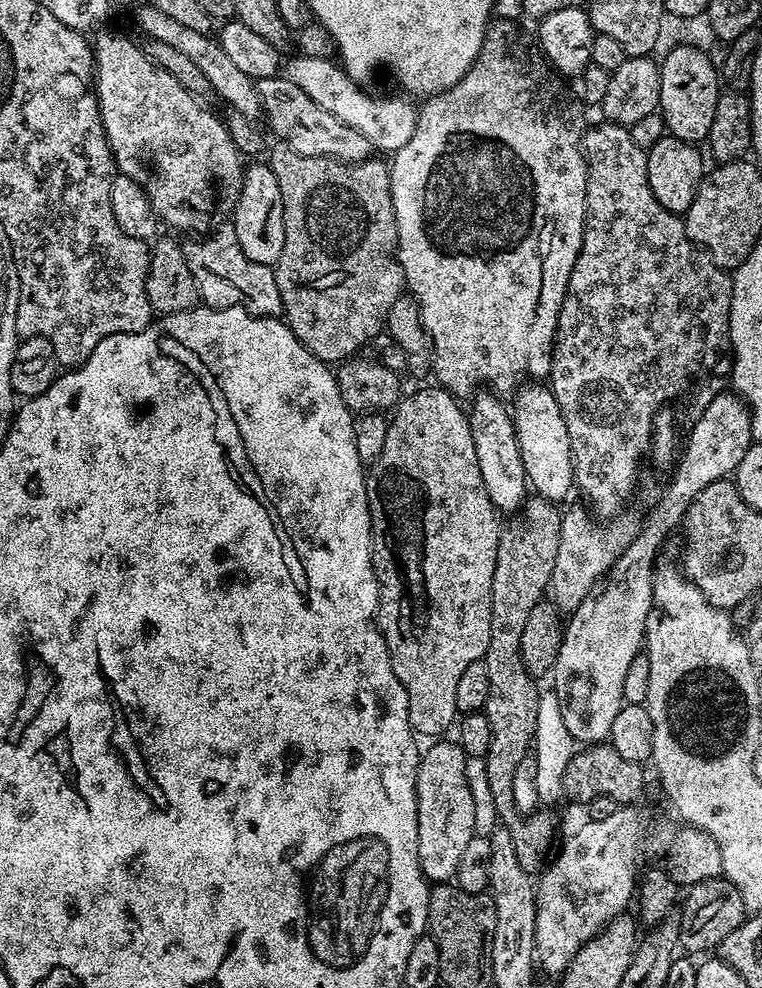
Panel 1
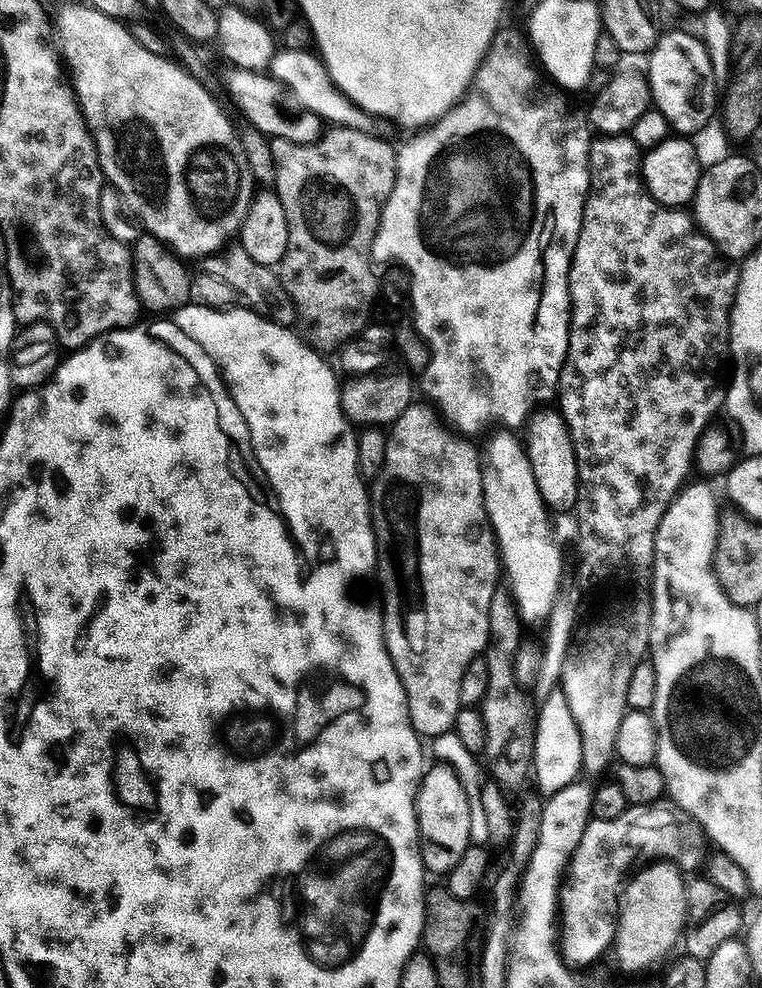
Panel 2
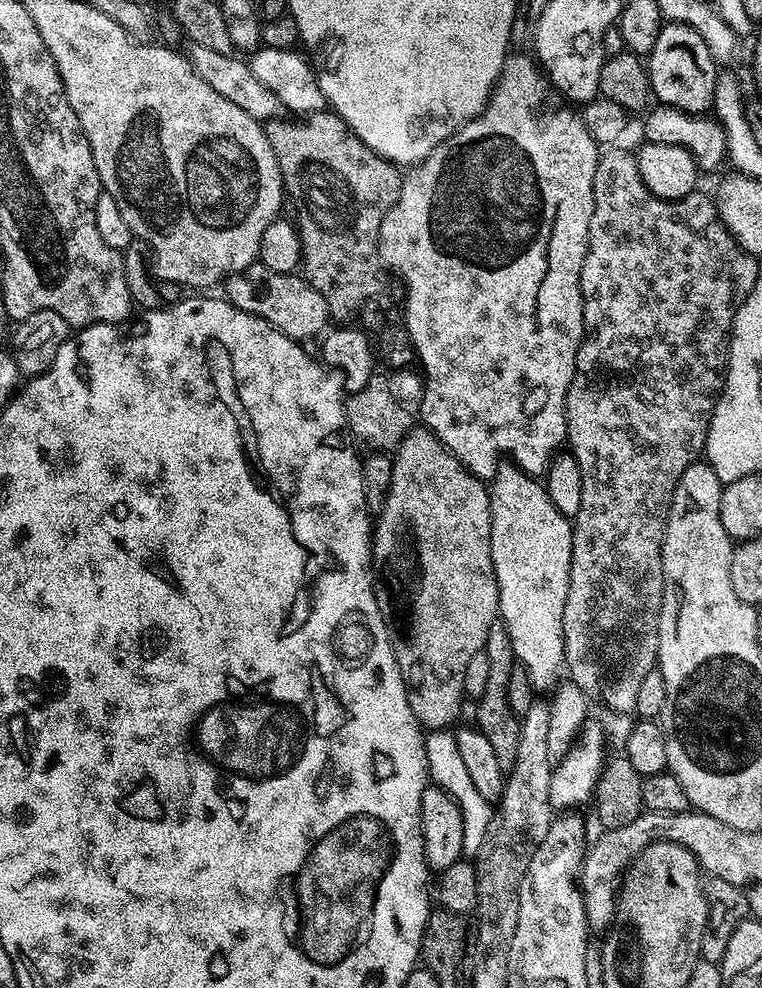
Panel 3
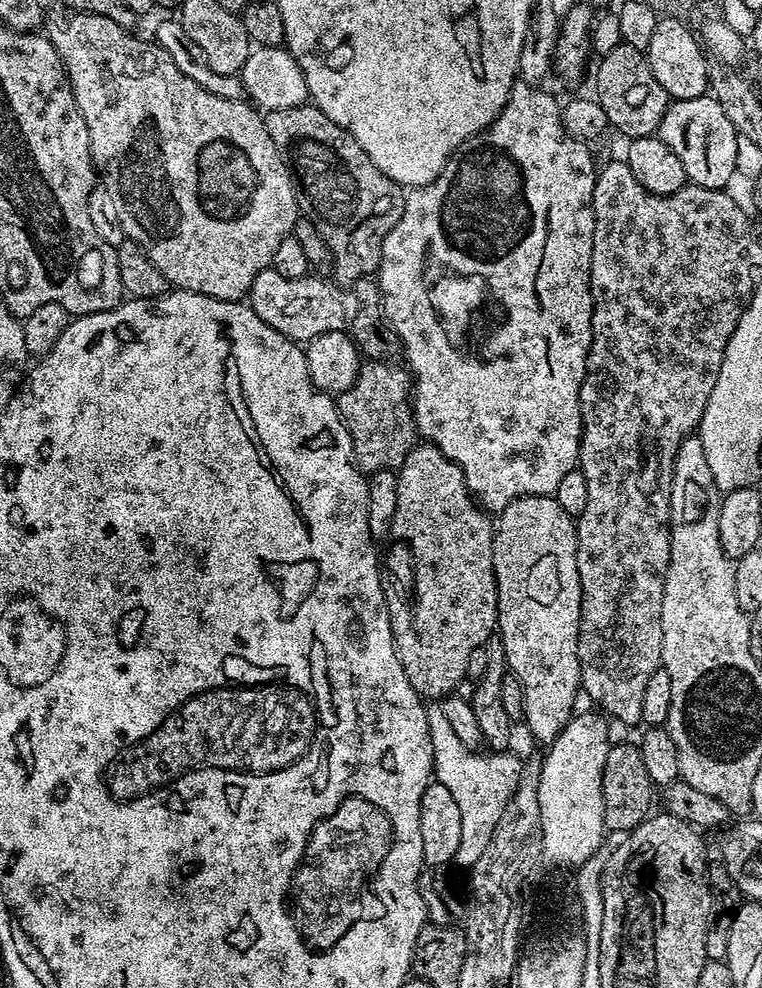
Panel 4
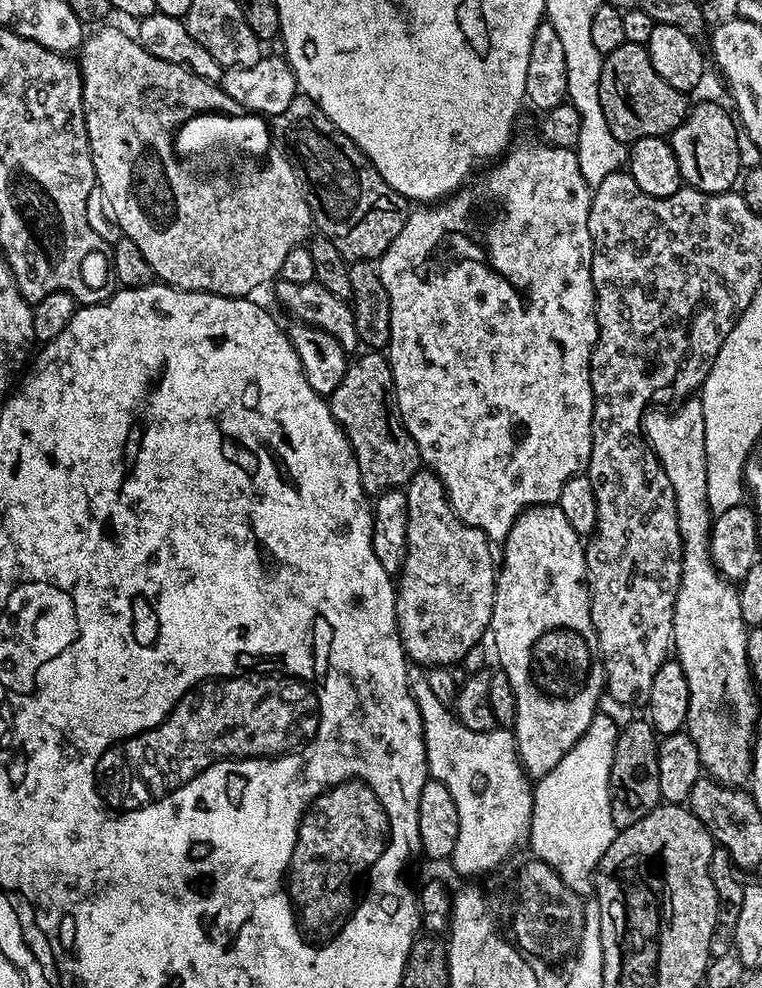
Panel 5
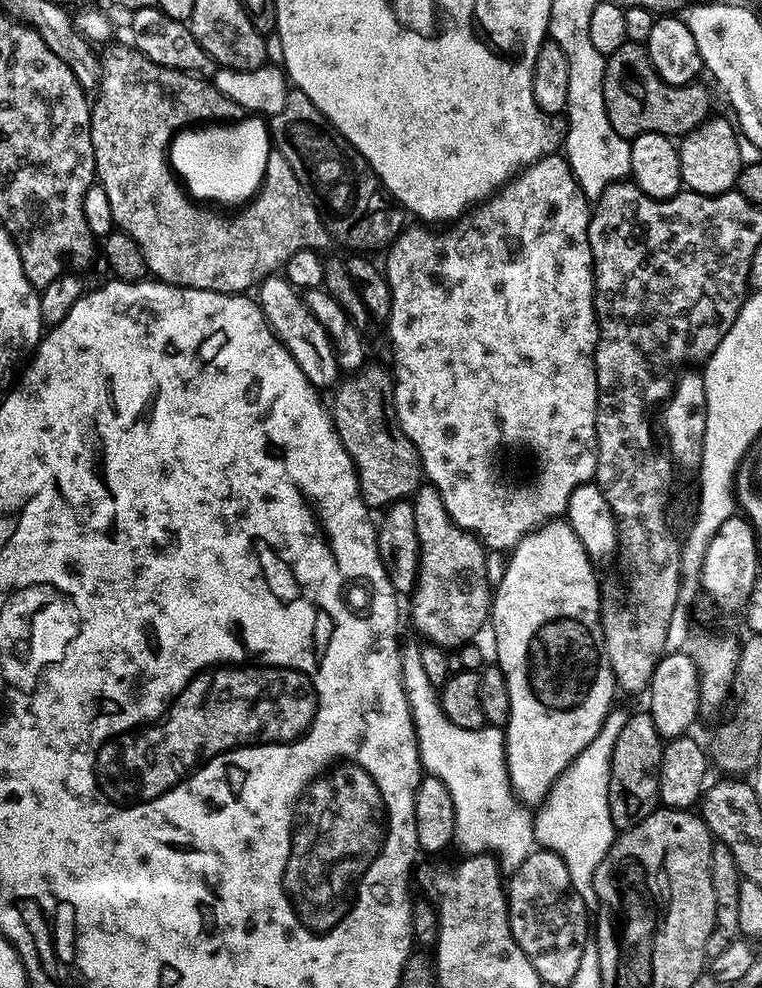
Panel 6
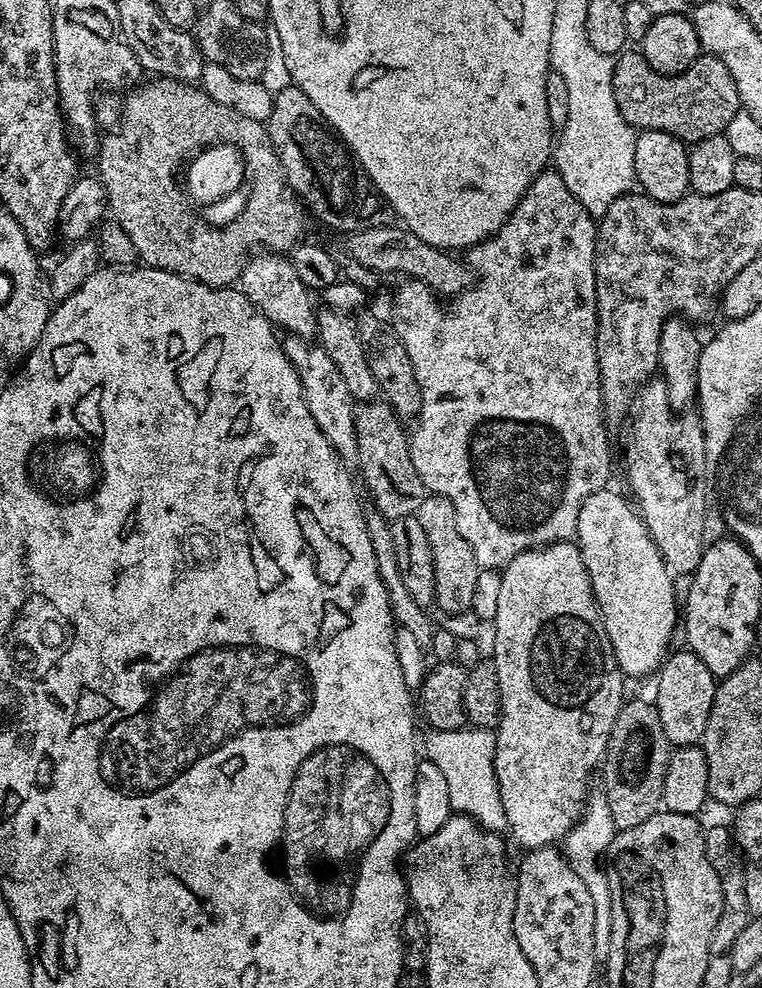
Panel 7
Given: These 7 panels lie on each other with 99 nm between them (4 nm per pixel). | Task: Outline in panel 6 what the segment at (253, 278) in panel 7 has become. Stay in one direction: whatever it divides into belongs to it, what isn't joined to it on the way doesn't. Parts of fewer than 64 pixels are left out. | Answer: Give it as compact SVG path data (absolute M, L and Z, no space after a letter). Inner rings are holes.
M273 274L260 281L259 292L258 303L272 327L272 333L280 339L282 346L286 346L294 362L298 362L298 370L302 370L302 374L306 374L306 378L317 389L324 390L324 387L332 383L335 385L342 372L340 363L336 360L336 350L332 347L332 340L326 334L322 322L314 318L301 289L284 279L283 275Z

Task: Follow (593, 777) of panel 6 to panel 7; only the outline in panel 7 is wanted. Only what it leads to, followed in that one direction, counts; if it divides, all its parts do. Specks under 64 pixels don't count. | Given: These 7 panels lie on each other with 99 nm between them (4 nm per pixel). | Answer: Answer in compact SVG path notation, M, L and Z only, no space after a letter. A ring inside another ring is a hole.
M596 790L588 797L580 821L568 831L566 837L566 855L572 864L574 874L586 882L586 890L590 890L590 898L594 901L594 954L597 961L607 961L610 954L610 890L604 879L602 861L608 847L617 834L614 818L610 818L610 806L606 802L603 791Z

